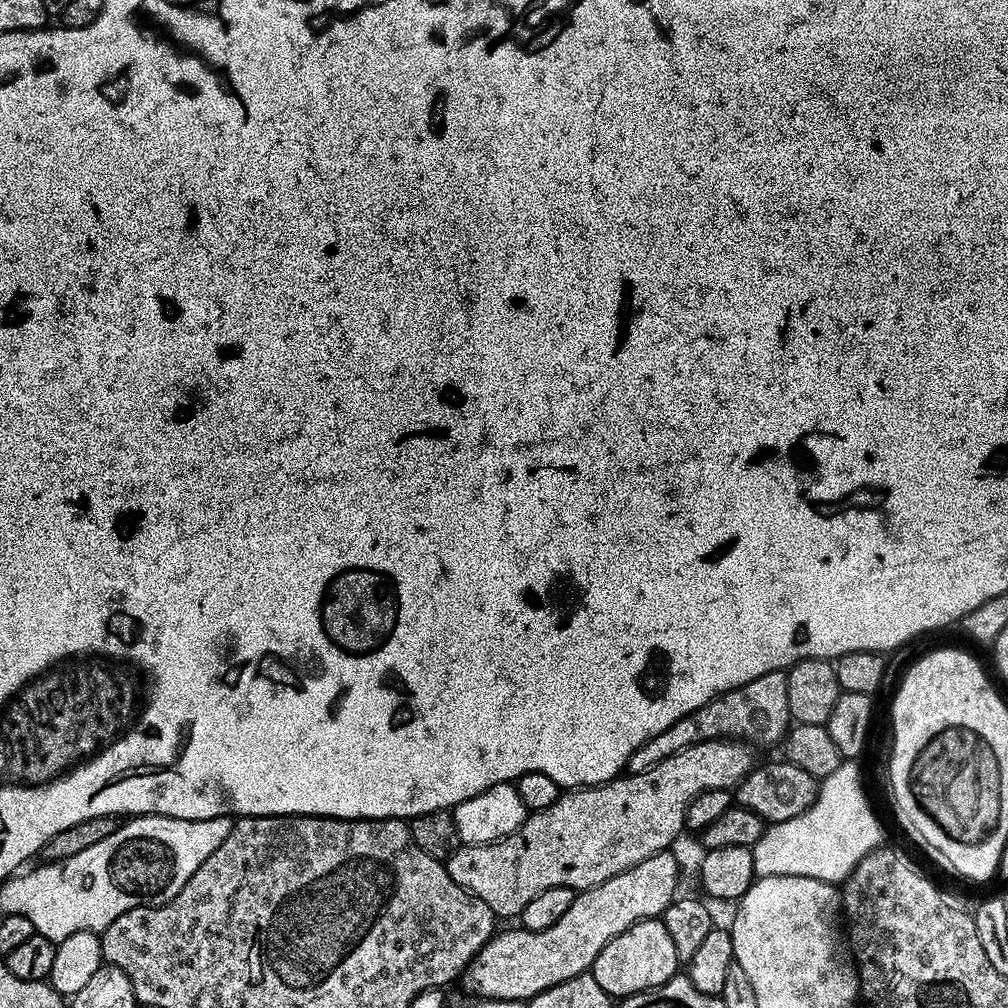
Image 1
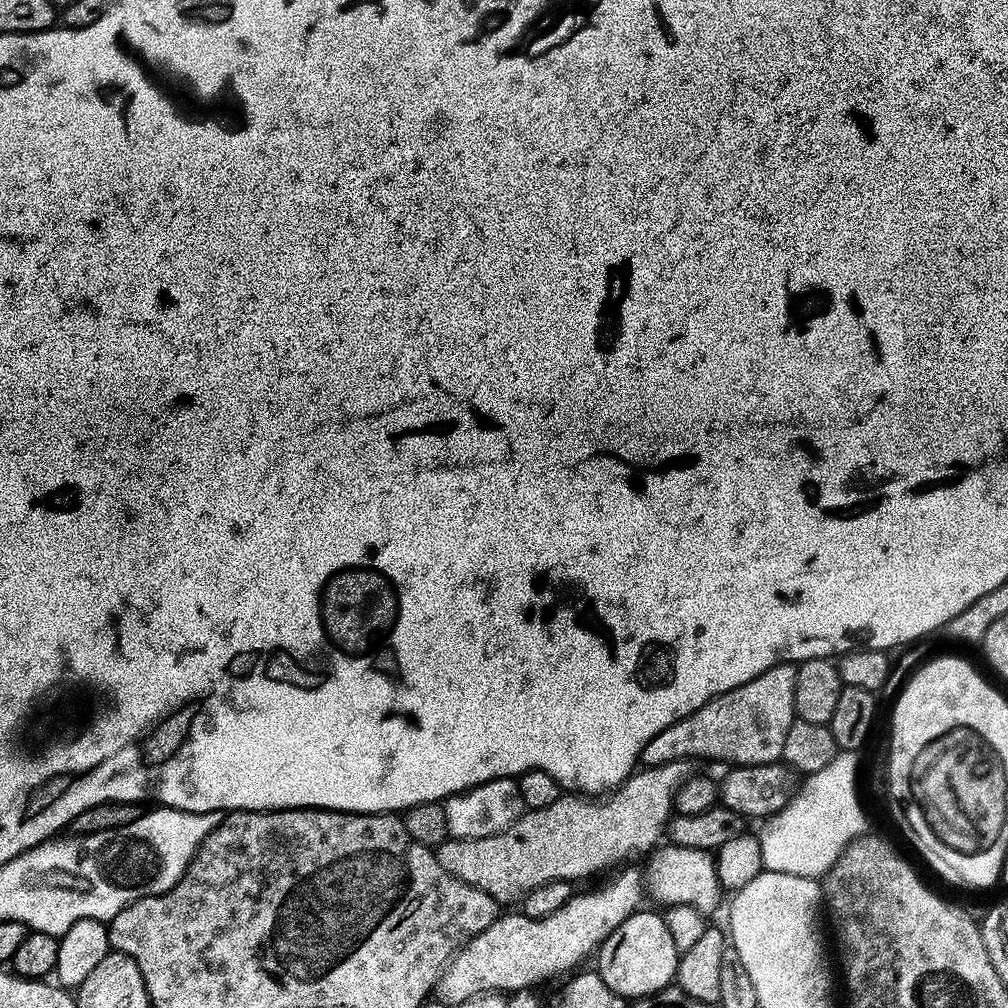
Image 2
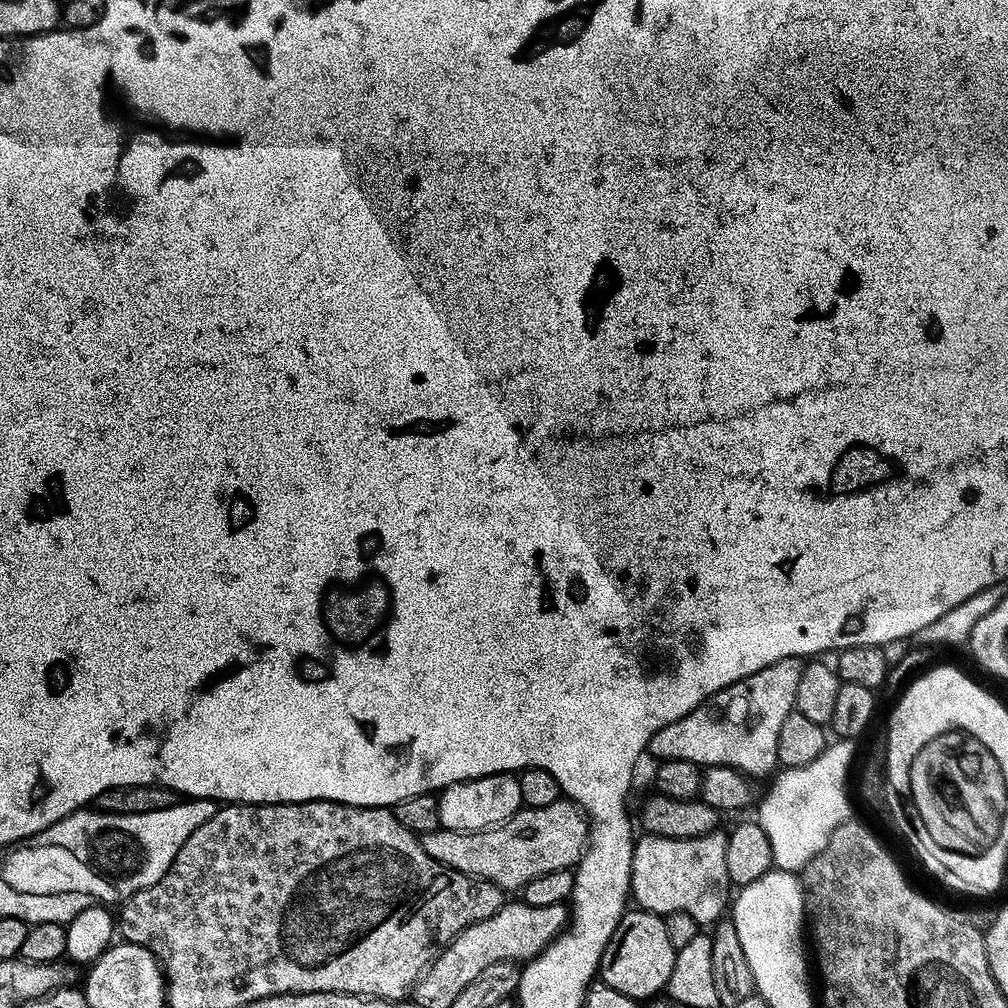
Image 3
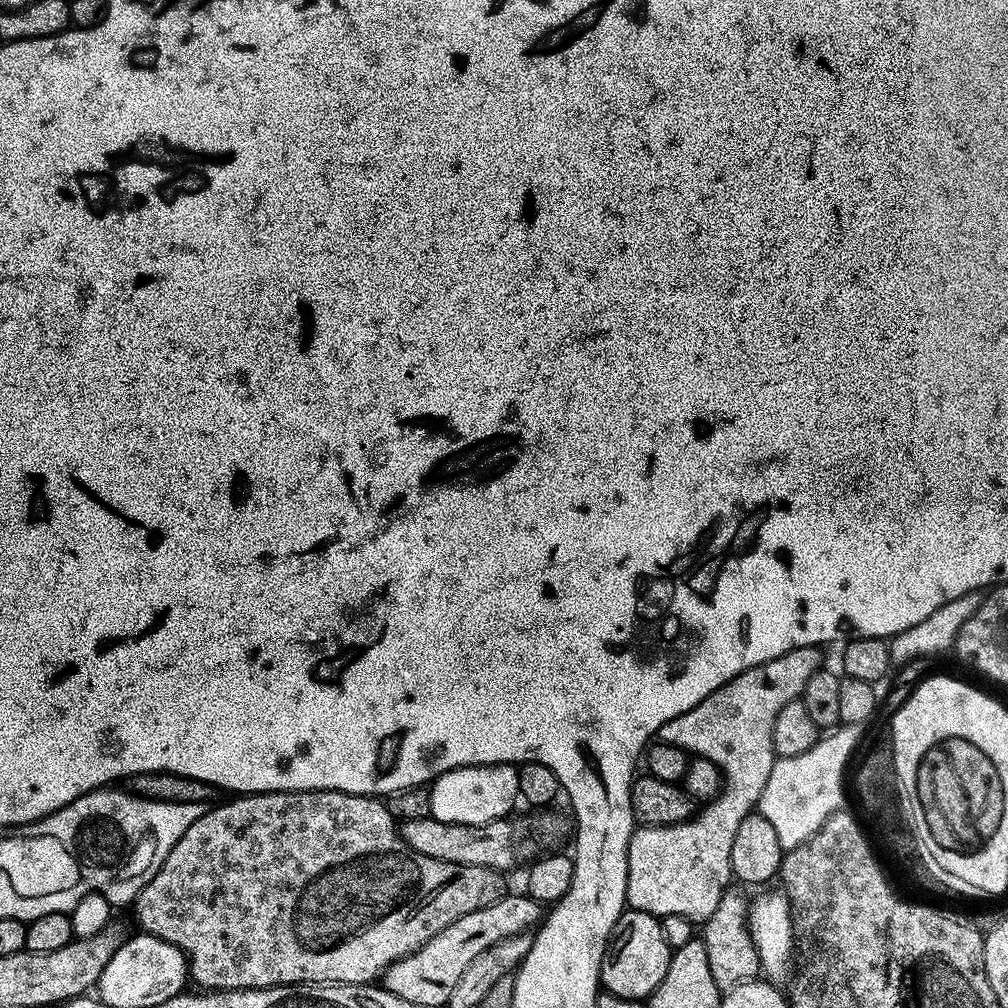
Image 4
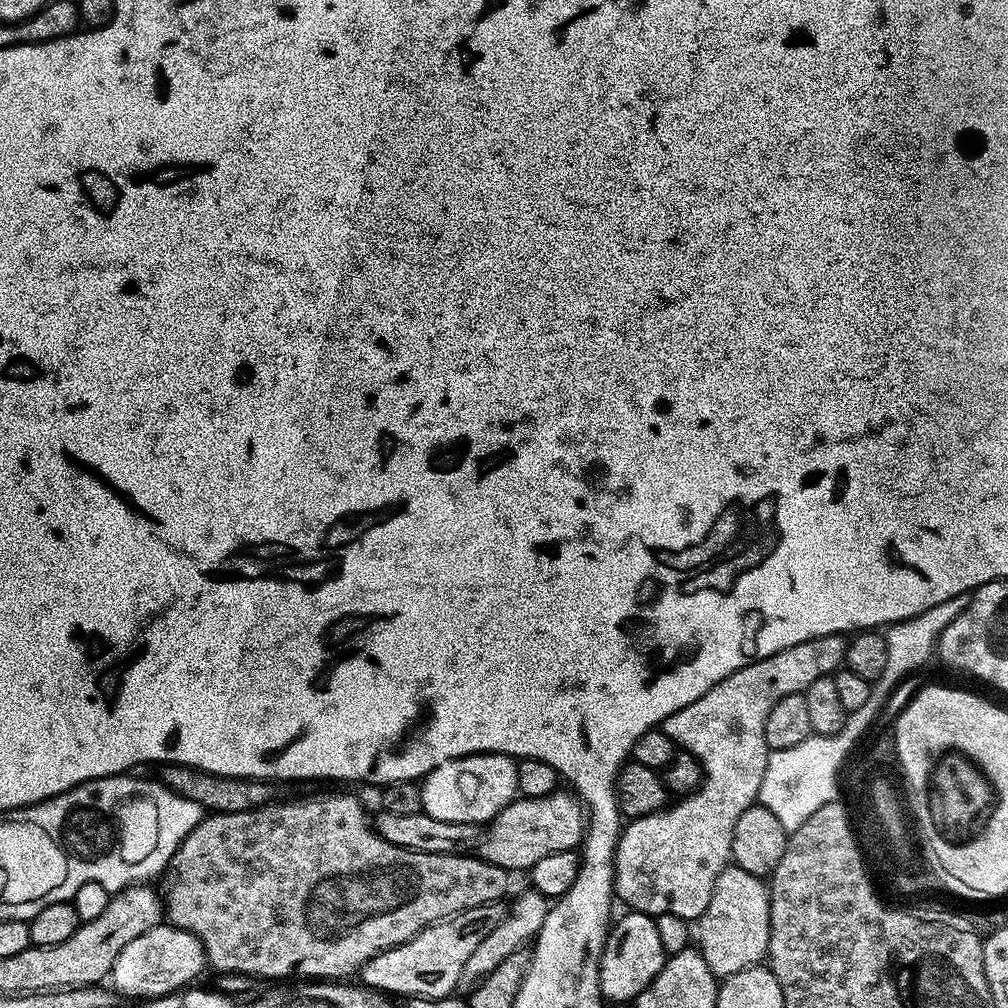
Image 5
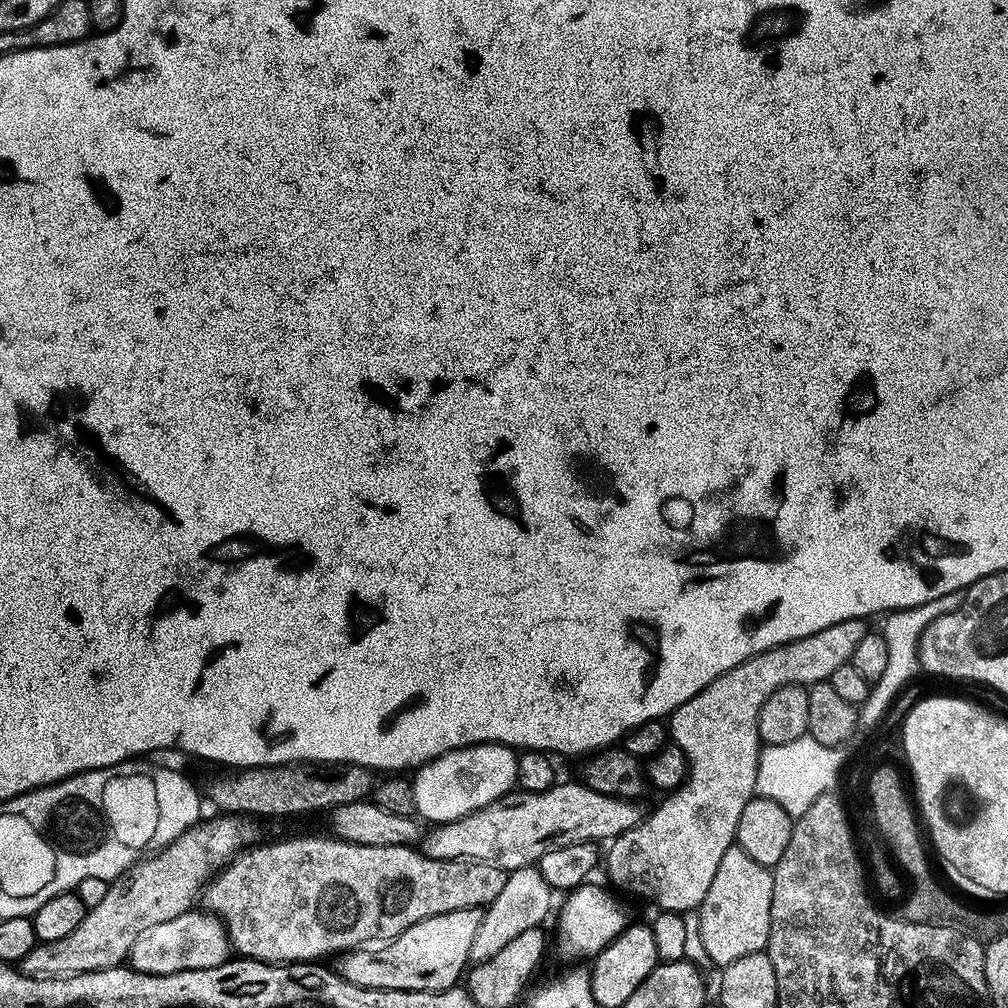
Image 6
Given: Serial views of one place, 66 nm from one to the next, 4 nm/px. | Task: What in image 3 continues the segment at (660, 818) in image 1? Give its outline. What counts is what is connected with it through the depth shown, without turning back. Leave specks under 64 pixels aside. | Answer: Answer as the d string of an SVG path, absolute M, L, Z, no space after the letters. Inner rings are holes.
M567 798L550 802L550 806L541 808L523 807L506 822L497 824L495 828L483 828L481 832L459 832L449 828L437 828L434 832L426 832L420 836L420 845L430 858L450 866L467 876L475 876L478 880L494 882L503 888L505 893L523 890L528 883L542 874L554 870L572 868L579 864L580 857L588 848L588 820L577 805Z

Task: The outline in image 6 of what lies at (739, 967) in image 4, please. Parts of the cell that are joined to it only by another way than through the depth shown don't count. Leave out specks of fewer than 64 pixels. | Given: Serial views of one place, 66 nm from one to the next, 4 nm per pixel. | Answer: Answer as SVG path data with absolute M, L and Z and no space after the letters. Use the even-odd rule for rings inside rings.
M733 846L722 854L722 862L718 862L718 870L714 874L714 882L710 882L710 890L706 890L706 898L698 909L700 915L700 932L702 946L706 946L706 954L714 965L723 966L744 958L746 954L754 954L767 949L770 934L770 902L774 898L774 882L772 868L767 864L759 864L746 854L739 846Z

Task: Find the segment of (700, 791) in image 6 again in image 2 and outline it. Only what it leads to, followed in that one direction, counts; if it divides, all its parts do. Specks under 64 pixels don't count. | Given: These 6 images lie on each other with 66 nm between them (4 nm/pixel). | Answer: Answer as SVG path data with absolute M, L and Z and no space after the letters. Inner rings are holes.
M776 664L770 670L758 674L758 678L750 678L742 686L734 690L726 690L726 694L713 696L694 714L666 726L662 734L654 734L650 742L640 751L640 760L645 765L663 764L665 760L688 760L692 756L705 756L708 760L732 760L733 765L774 764L783 757L786 746L786 734L793 720L797 719L794 706L794 678L797 665ZM660 846L647 857L647 860L648 868L646 867L644 872L646 892L651 899L653 896L660 906L694 906L694 910L705 914L711 914L719 906L722 889L716 873L716 857L711 851Z

